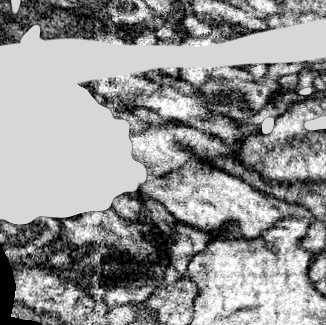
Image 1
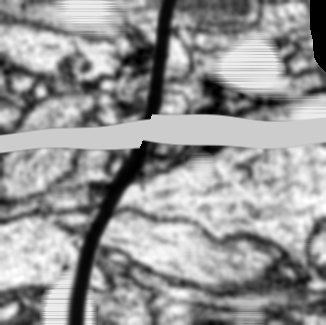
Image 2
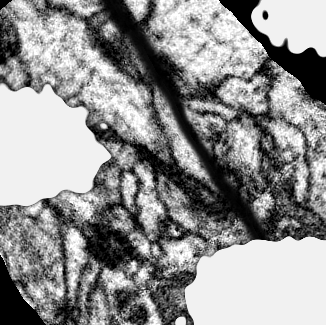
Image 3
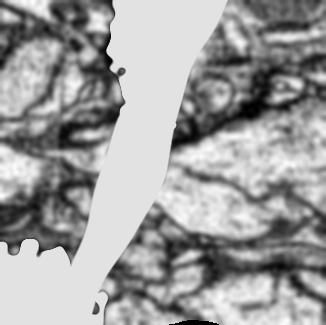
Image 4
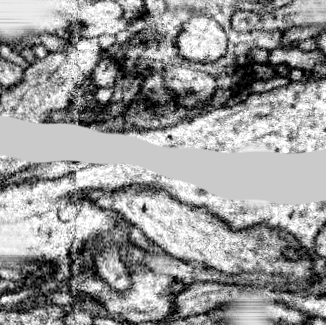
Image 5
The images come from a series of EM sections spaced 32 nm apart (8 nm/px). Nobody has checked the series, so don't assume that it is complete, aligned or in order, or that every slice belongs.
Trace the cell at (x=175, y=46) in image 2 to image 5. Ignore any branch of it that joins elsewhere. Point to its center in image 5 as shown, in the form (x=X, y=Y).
(x=203, y=40)

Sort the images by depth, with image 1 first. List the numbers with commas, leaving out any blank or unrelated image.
1, 3, 4, 2, 5

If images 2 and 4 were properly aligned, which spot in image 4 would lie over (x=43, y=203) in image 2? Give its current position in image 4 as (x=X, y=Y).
(x=22, y=128)

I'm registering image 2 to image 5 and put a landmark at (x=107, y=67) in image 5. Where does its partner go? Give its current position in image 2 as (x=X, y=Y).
(x=111, y=111)

